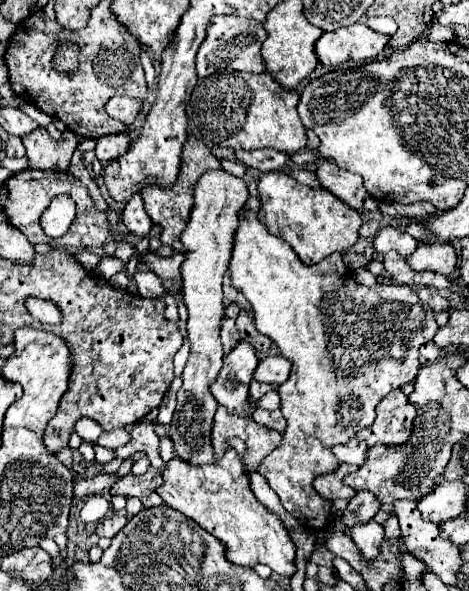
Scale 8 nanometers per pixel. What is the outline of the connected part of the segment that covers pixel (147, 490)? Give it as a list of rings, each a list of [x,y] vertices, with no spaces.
[[[148,469],[145,474],[140,476],[129,473],[112,486],[110,494],[138,497],[144,503],[144,507],[162,505],[164,501],[160,501],[160,495],[156,493],[156,487],[162,485],[160,477],[162,477],[160,471],[154,471],[154,469]]]

